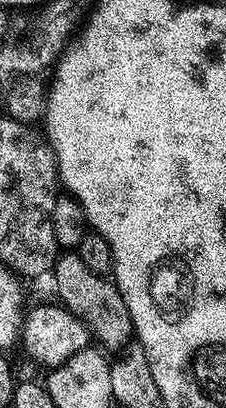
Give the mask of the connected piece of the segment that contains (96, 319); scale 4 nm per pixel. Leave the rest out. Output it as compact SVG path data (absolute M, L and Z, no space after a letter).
M70 250L59 255L54 262L53 276L54 288L59 296L57 299L62 307L68 309L76 318L80 318L80 322L84 322L93 343L99 349L118 354L135 339L132 314L128 314L128 306L120 294L118 285L113 279L92 274L92 270L88 270L88 266L80 262L77 251Z

